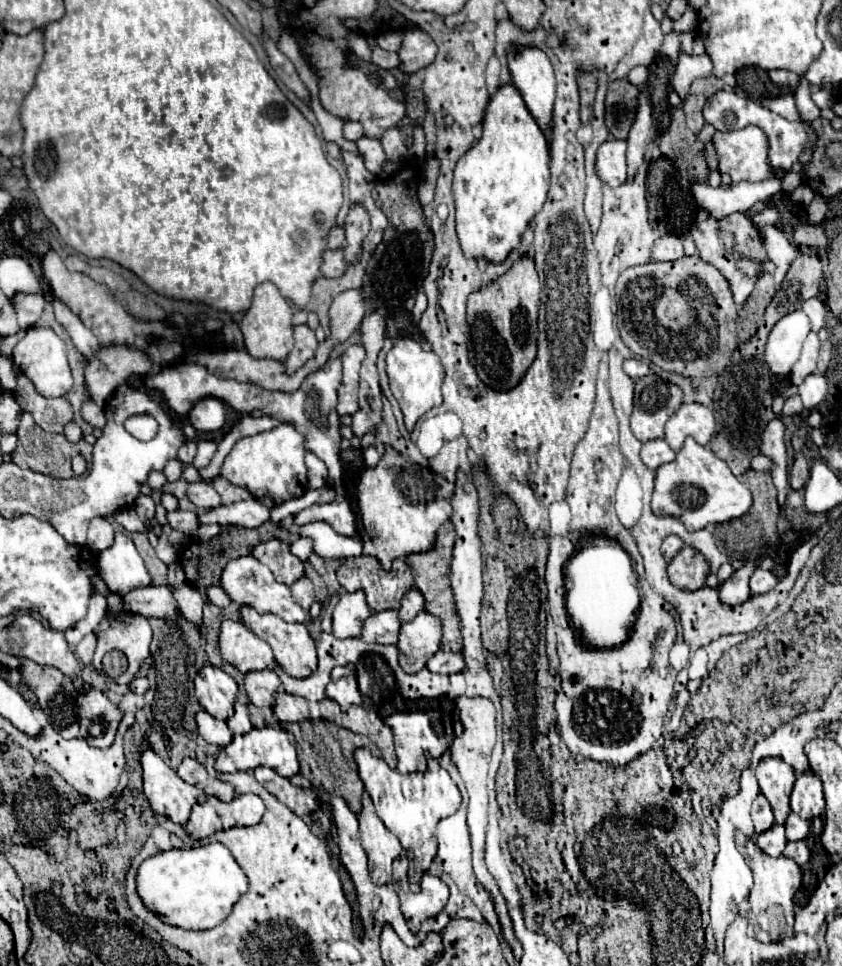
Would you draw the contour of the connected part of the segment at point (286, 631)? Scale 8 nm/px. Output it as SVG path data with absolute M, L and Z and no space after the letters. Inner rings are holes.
M241 607L241 617L243 617L243 625L245 627L249 627L255 635L263 637L271 645L277 665L287 675L297 677L297 679L305 679L305 677L313 675L313 671L317 669L317 649L315 649L315 641L311 639L311 635L309 635L305 625L287 623L281 617L275 617L275 615L261 615L261 613L257 613L251 607Z

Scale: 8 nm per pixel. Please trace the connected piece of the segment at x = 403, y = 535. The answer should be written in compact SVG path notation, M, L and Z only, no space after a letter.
M387 447L379 465L375 469L365 469L359 481L357 499L363 521L363 553L377 557L383 569L389 571L393 559L429 551L441 523L451 521L453 491L455 485L445 477L405 461L401 453Z

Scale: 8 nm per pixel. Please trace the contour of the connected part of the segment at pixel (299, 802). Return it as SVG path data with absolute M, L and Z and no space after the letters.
M257 767L255 769L255 779L267 787L267 791L271 795L275 795L285 807L289 807L293 813L307 815L313 813L319 807L319 799L315 795L313 789L301 789L289 783L289 779L277 775L273 769L269 767Z

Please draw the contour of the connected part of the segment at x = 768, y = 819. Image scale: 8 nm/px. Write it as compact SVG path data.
M759 795L755 801L753 801L753 807L751 807L751 817L753 817L753 825L755 825L755 833L761 835L763 831L767 831L769 827L773 827L773 811L769 807L769 801Z

